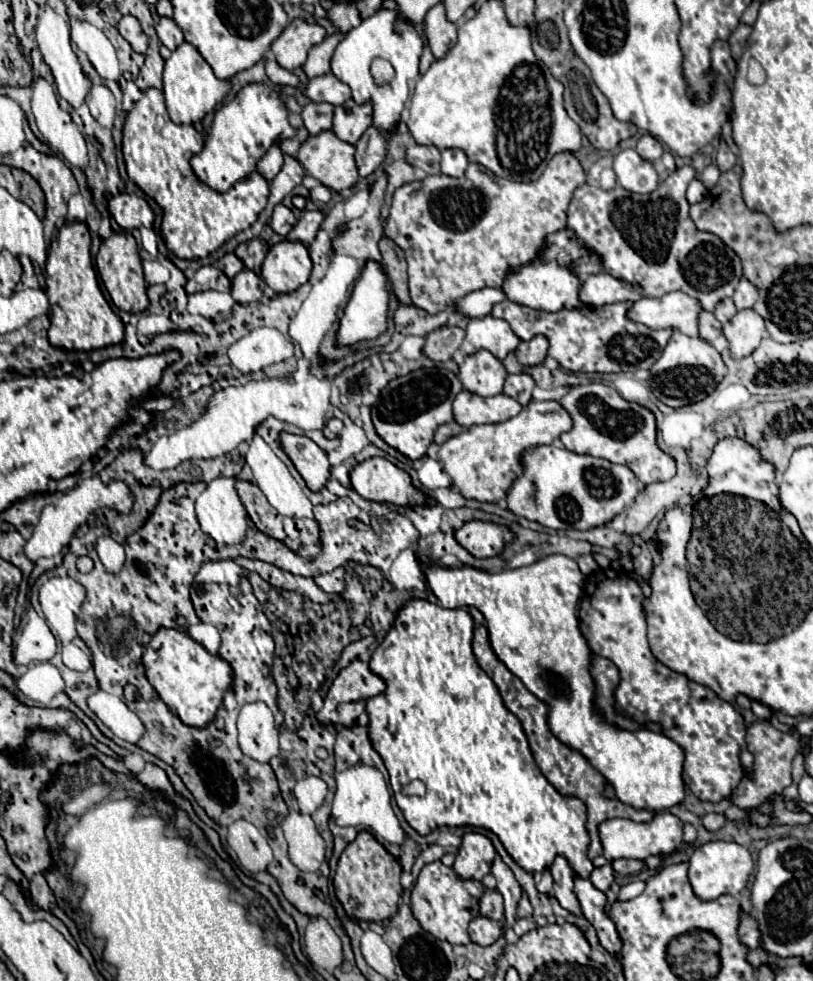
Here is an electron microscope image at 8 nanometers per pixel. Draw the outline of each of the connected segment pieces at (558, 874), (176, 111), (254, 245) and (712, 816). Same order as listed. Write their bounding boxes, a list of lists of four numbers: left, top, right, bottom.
[[550,857,582,917],[164,43,230,123],[234,239,268,275],[702,813,726,831]]

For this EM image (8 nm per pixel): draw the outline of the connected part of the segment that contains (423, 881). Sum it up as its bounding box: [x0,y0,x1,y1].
[412,861,484,945]

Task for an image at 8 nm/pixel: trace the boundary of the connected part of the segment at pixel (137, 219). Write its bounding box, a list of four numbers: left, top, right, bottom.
[108,193,154,229]

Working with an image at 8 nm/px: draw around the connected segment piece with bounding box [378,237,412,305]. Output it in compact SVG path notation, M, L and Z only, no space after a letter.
M386 237L380 239L378 247L380 247L382 259L384 259L388 277L390 277L390 281L392 281L392 291L394 291L396 299L398 299L402 305L412 305L410 291L408 291L408 273L406 273L408 265L406 265L406 259L404 259L402 249L400 249L394 241L388 241Z

